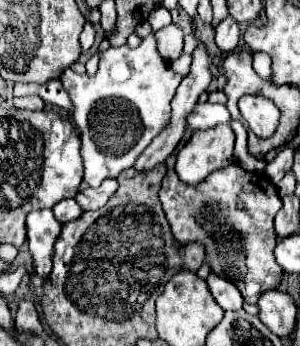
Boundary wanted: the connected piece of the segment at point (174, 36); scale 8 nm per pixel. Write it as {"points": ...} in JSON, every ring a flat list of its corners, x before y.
{"points":[[176,24,162,28,154,36,158,40,158,52,162,54,162,58,166,58,170,62,180,58,182,48,184,48,184,38,182,38,182,30]]}

